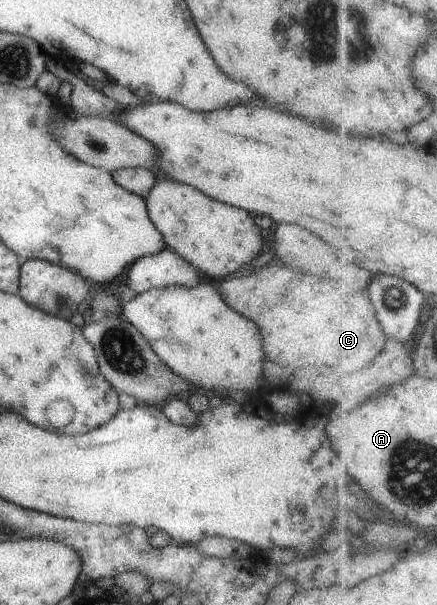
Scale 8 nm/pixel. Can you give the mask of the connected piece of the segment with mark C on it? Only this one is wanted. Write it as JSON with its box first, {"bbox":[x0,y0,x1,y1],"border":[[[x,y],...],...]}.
{"bbox":[216,264,386,370],"border":[[[270,264],[270,268],[260,268],[260,272],[230,278],[229,280],[216,280],[216,288],[222,300],[242,316],[248,316],[258,330],[262,332],[261,343],[264,350],[264,360],[270,360],[278,366],[332,366],[334,370],[362,370],[368,366],[386,344],[386,336],[376,322],[376,310],[366,292],[350,292],[334,288],[334,282],[316,278],[312,274],[300,274],[286,266]]]}

